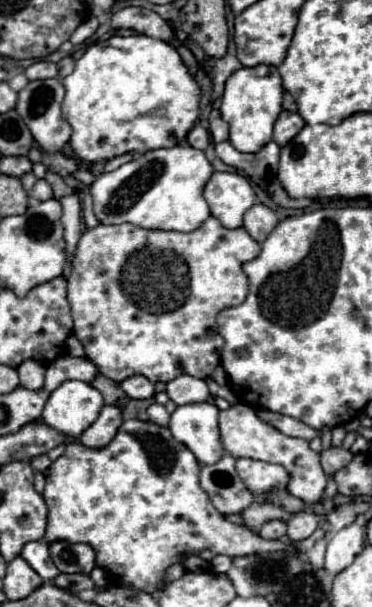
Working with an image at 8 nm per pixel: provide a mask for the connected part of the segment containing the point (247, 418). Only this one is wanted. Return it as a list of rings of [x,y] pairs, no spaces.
[[[236,402],[228,410],[220,410],[218,424],[220,424],[220,440],[224,444],[224,450],[230,456],[234,456],[234,458],[250,458],[252,456],[262,462],[282,464],[290,474],[288,492],[292,496],[304,500],[306,504],[320,502],[328,478],[320,466],[320,454],[310,450],[306,440],[290,438],[290,436],[282,434],[280,430],[274,430],[274,426],[270,426],[268,422],[262,422],[258,418],[256,410],[244,402]]]

